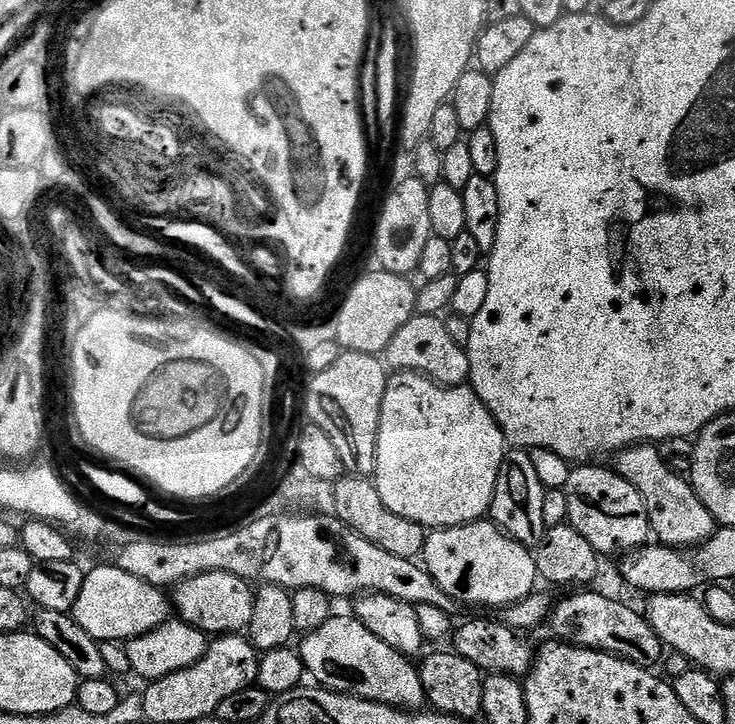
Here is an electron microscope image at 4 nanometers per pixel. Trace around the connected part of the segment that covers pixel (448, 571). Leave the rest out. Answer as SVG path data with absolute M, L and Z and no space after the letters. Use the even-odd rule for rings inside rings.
M491 522L463 524L433 531L425 539L422 567L433 585L450 599L460 604L473 604L476 608L503 610L531 596L537 587L533 557L524 552L527 551Z

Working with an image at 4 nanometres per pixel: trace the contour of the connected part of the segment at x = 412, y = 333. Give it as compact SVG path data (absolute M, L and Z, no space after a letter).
M413 315L412 320L406 322L406 326L402 326L402 330L394 334L394 338L390 338L390 346L386 346L382 360L389 369L396 368L392 370L397 373L415 374L441 388L459 388L468 378L467 351L450 338L445 321L435 316Z

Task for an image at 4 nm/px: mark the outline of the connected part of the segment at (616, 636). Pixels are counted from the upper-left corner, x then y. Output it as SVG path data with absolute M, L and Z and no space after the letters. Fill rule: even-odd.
M576 590L565 600L560 600L551 605L546 629L553 641L569 644L575 648L585 648L594 652L605 652L616 656L620 660L630 662L639 668L651 669L652 664L660 660L660 655L666 652L660 639L652 633L647 619L644 619L632 608L603 596L600 592L592 590Z

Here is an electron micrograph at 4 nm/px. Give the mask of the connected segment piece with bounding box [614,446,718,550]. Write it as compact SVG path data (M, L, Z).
M633 446L615 453L614 471L638 492L648 516L648 527L657 545L666 548L692 550L711 538L718 525L712 515L697 500L687 479L675 476L667 468L665 457L652 446Z

